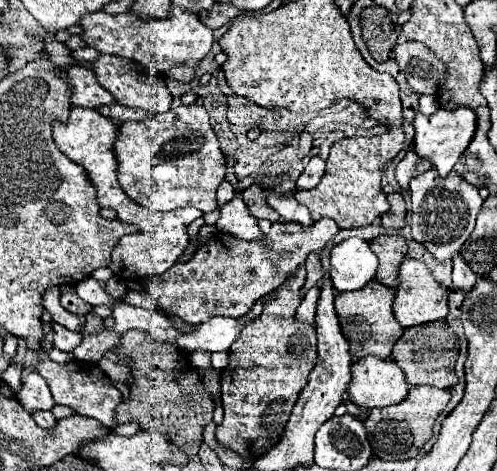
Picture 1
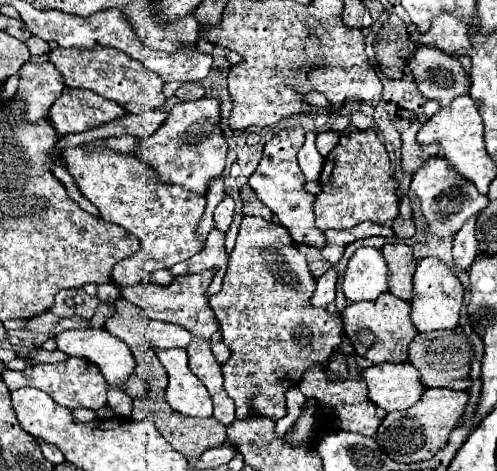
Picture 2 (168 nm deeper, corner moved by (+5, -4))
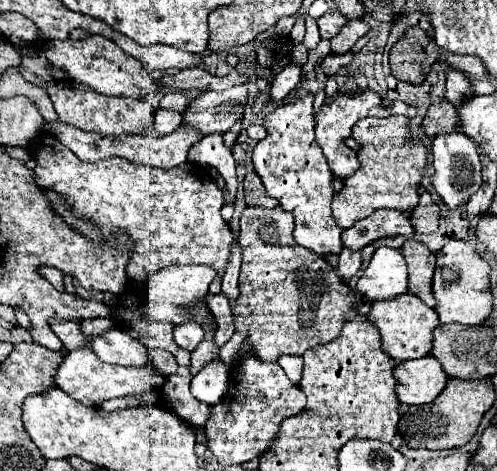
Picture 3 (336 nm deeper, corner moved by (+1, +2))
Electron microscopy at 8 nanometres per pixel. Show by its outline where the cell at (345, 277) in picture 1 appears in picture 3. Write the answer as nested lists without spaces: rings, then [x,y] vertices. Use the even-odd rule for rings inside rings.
[[[380,246],[364,268],[364,274],[358,278],[356,288],[368,300],[382,300],[406,292],[406,284],[408,270],[402,254],[394,248]]]

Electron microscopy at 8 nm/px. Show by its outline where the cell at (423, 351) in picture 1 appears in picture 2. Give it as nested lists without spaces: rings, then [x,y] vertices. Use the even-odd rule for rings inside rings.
[[[436,330],[436,332],[430,332],[430,334],[418,334],[412,340],[412,344],[408,348],[408,360],[410,360],[412,366],[418,368],[422,384],[426,388],[468,390],[472,386],[472,380],[470,380],[472,354],[458,354],[458,340],[470,340],[470,336],[466,332]]]

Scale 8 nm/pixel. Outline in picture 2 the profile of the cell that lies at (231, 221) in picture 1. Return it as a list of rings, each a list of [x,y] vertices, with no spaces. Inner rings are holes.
[[[244,216],[242,218],[242,224],[240,224],[240,230],[238,230],[238,238],[236,238],[236,246],[230,254],[230,260],[228,260],[228,268],[226,268],[226,276],[224,276],[224,284],[222,284],[222,290],[218,294],[214,294],[210,298],[210,306],[220,322],[220,332],[222,332],[222,340],[224,344],[230,348],[230,358],[228,362],[222,364],[222,374],[224,374],[224,388],[228,392],[228,396],[236,402],[236,418],[244,420],[250,416],[250,410],[256,410],[260,416],[266,416],[266,418],[272,418],[272,420],[280,420],[286,416],[286,398],[284,398],[284,392],[288,388],[292,388],[292,384],[296,386],[302,378],[302,374],[306,372],[306,368],[310,368],[314,362],[324,362],[332,356],[334,350],[340,348],[342,340],[344,340],[344,322],[340,322],[340,312],[328,312],[326,308],[312,308],[310,304],[310,298],[312,298],[312,292],[316,290],[316,278],[312,276],[310,268],[308,268],[308,262],[306,262],[306,256],[296,250],[296,244],[292,240],[292,236],[288,234],[288,230],[278,224],[278,222],[266,222],[262,218],[250,218],[250,216]]]

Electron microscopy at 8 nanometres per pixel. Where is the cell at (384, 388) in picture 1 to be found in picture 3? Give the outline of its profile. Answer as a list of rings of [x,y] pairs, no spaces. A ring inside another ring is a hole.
[[[432,356],[406,360],[394,366],[396,396],[402,404],[428,404],[444,390],[448,376],[444,374],[440,362]]]

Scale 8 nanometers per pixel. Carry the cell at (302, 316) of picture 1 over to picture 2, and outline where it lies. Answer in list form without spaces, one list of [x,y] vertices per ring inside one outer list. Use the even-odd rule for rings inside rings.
[[[330,268],[328,272],[324,272],[324,274],[318,278],[318,286],[316,286],[316,292],[314,292],[314,296],[312,296],[312,306],[324,308],[324,306],[328,306],[330,302],[334,302],[338,276],[340,276],[340,274],[338,274],[334,268]]]

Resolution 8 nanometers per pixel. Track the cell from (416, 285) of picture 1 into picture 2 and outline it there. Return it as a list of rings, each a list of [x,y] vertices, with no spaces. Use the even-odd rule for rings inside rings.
[[[436,256],[424,258],[418,262],[414,274],[414,298],[412,298],[412,322],[416,324],[418,332],[432,332],[432,330],[454,330],[460,324],[460,310],[464,306],[464,286],[454,274],[454,270]]]

